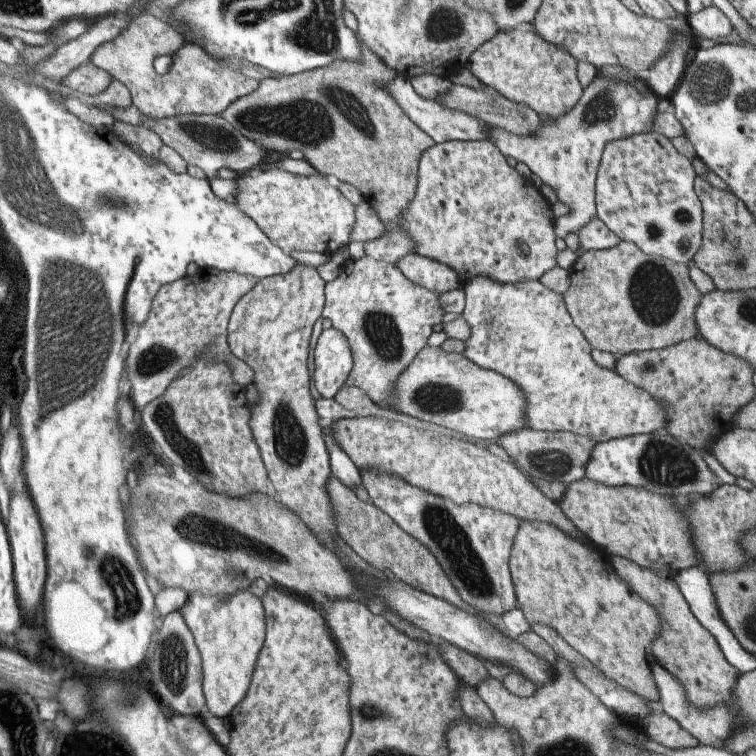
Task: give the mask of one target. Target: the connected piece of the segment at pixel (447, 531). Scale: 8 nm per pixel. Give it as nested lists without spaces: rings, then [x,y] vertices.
[[[374,469],[359,472],[369,502],[435,558],[469,609],[502,616],[517,607],[508,557],[521,519],[472,503],[452,504]]]

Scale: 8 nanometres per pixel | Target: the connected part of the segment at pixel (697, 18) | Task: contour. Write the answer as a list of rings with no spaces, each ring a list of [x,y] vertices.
[[[713,5],[705,11],[687,14],[684,17],[692,34],[705,40],[720,40],[731,34],[731,26],[727,18]]]

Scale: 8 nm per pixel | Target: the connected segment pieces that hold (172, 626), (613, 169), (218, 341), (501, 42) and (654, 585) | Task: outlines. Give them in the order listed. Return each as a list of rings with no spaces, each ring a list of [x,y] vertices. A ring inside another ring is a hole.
[[[178,609],[163,618],[161,628],[153,634],[147,648],[147,670],[153,694],[163,705],[169,705],[181,716],[208,717],[203,697],[202,665],[191,632],[187,629]]]
[[[640,133],[605,144],[596,173],[596,216],[619,238],[630,241],[645,255],[687,264],[698,252],[702,236],[702,209],[694,192],[695,172],[689,160],[675,151],[669,139],[658,133]]]
[[[199,269],[194,276],[188,276],[165,284],[155,294],[151,302],[148,320],[137,328],[137,338],[129,346],[128,356],[124,362],[125,388],[128,399],[133,403],[135,410],[143,409],[151,400],[157,398],[168,388],[180,374],[185,372],[197,359],[205,357],[208,363],[213,361],[224,361],[226,367],[232,372],[232,381],[246,387],[253,383],[254,373],[245,362],[233,357],[228,350],[226,342],[227,326],[235,304],[255,284],[257,279],[250,275],[241,275],[234,271],[217,271],[216,269]]]
[[[517,27],[507,32],[499,30],[493,39],[472,53],[468,68],[485,86],[493,88],[505,99],[533,110],[537,115],[545,114],[553,118],[565,115],[575,107],[583,90],[576,78],[576,61],[562,47],[544,42],[528,27]]]
[[[616,555],[608,558],[619,579],[658,613],[660,632],[648,651],[656,664],[680,682],[686,691],[686,700],[693,707],[713,707],[727,701],[739,673],[725,661],[714,639],[694,620],[673,577],[663,572],[640,568]]]

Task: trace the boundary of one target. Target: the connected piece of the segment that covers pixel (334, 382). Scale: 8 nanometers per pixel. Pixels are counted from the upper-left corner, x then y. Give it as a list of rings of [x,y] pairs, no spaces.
[[[333,328],[323,329],[313,348],[313,381],[321,399],[334,399],[352,368],[352,353],[345,336]]]

